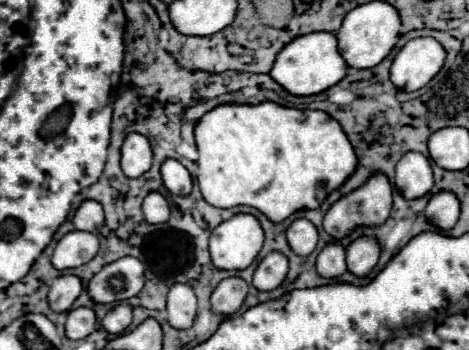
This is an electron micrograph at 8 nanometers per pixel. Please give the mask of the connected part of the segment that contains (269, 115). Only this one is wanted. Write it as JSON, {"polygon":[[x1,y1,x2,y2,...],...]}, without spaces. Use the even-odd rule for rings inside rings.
{"polygon":[[262,101,258,105,246,103,224,103,214,107,210,113,198,119,194,127,198,147,198,185,204,199,214,207,248,205,262,211,270,221,280,223,300,209,316,209,328,197,330,191,338,189,350,173,356,169,354,149,342,133,338,121,324,111,312,109,290,109,274,101]]}

